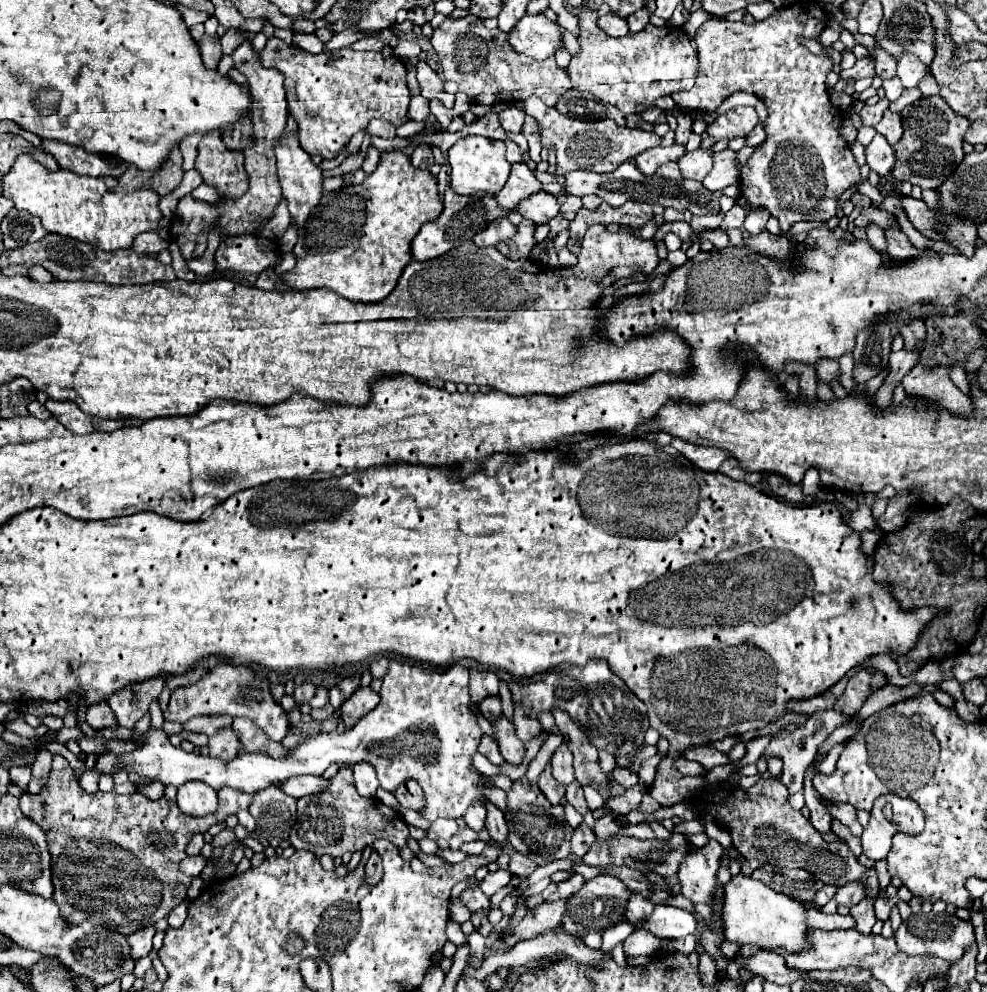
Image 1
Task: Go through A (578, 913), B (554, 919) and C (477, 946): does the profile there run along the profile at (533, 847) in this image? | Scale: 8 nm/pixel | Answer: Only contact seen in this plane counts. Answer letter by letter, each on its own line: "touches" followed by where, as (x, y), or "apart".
A: apart
B: apart
C: apart

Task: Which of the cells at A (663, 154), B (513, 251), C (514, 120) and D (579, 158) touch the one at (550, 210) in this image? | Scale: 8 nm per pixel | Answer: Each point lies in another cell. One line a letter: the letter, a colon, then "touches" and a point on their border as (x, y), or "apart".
A: apart
B: touches (531, 220)
C: apart
D: apart

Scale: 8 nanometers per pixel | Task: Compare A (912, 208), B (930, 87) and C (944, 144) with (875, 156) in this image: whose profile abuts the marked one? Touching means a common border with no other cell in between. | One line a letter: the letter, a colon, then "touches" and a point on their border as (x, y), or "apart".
A: apart
B: apart
C: touches (895, 157)

